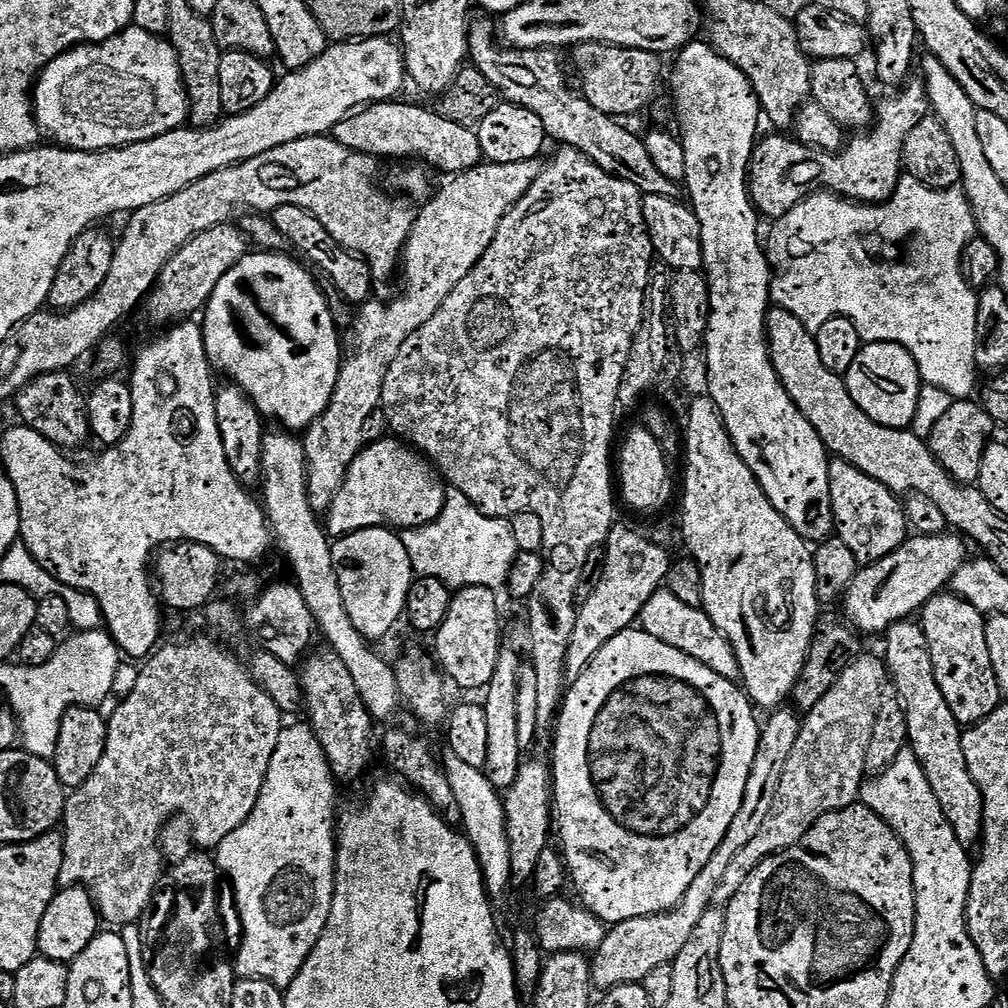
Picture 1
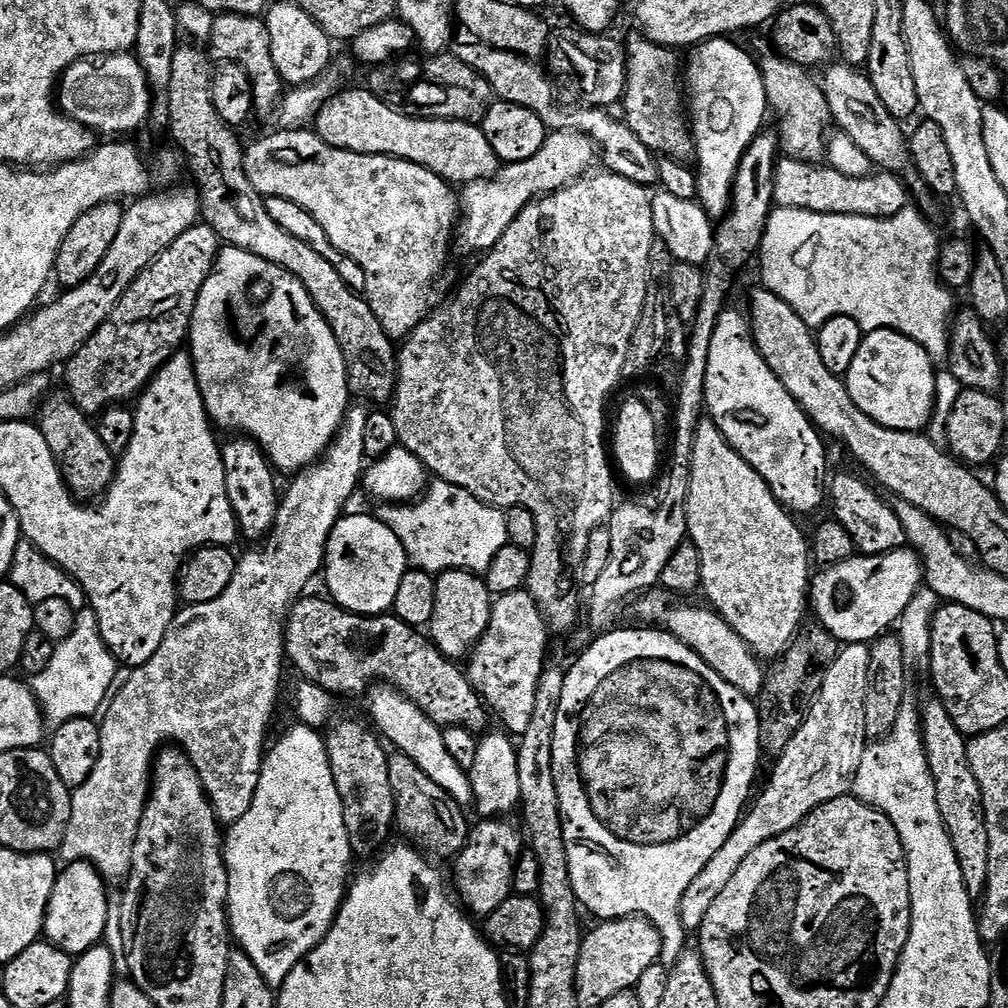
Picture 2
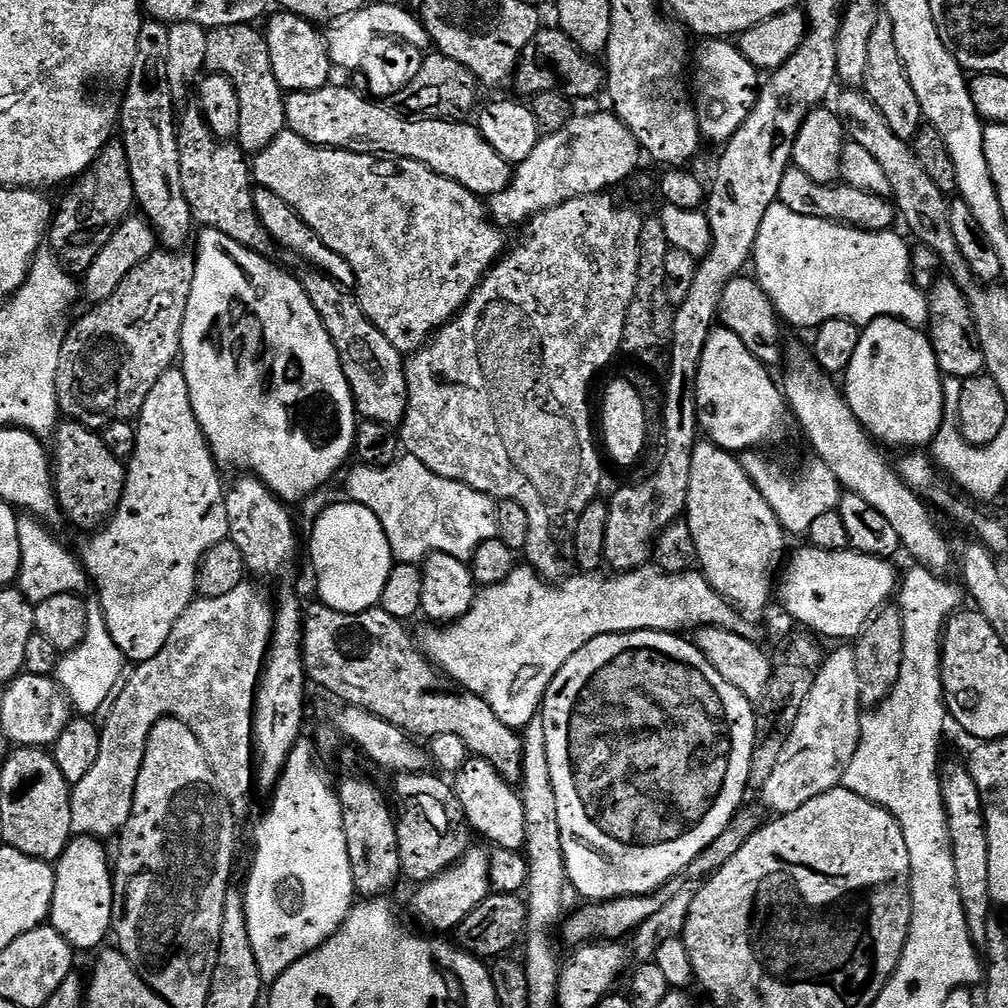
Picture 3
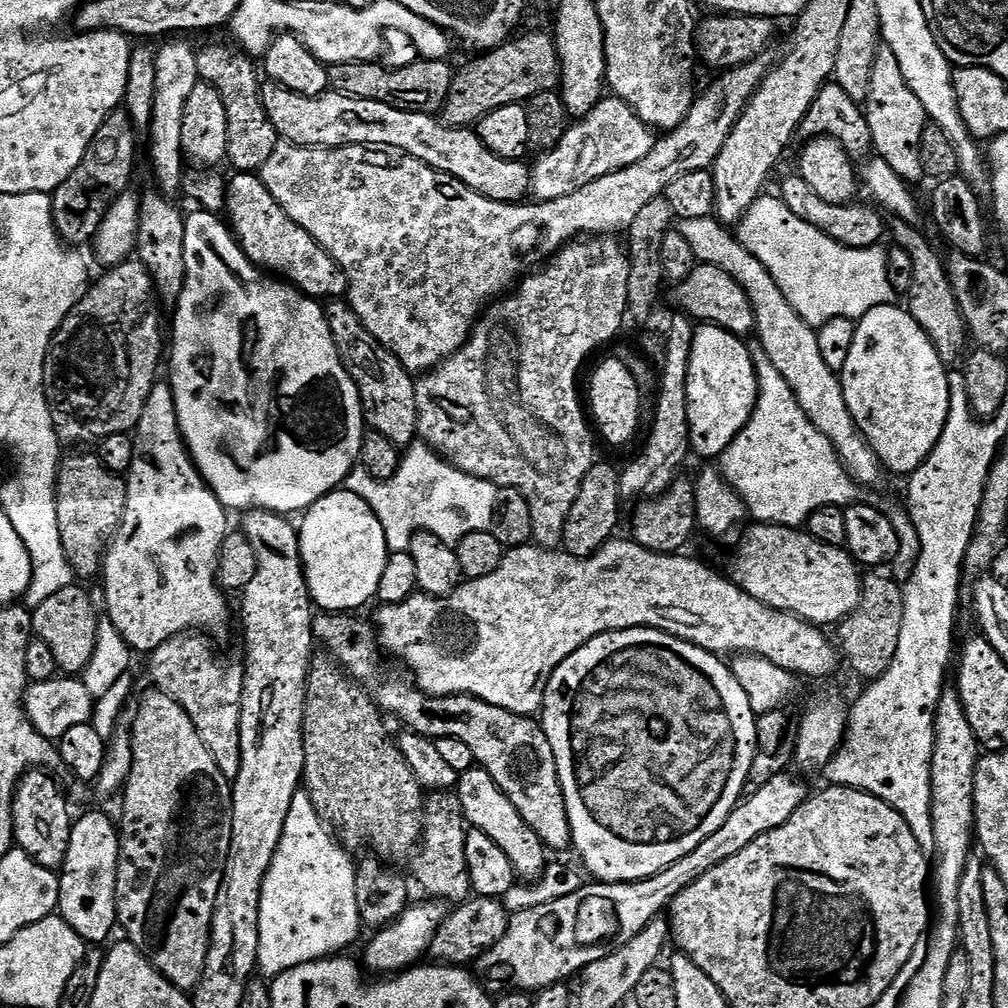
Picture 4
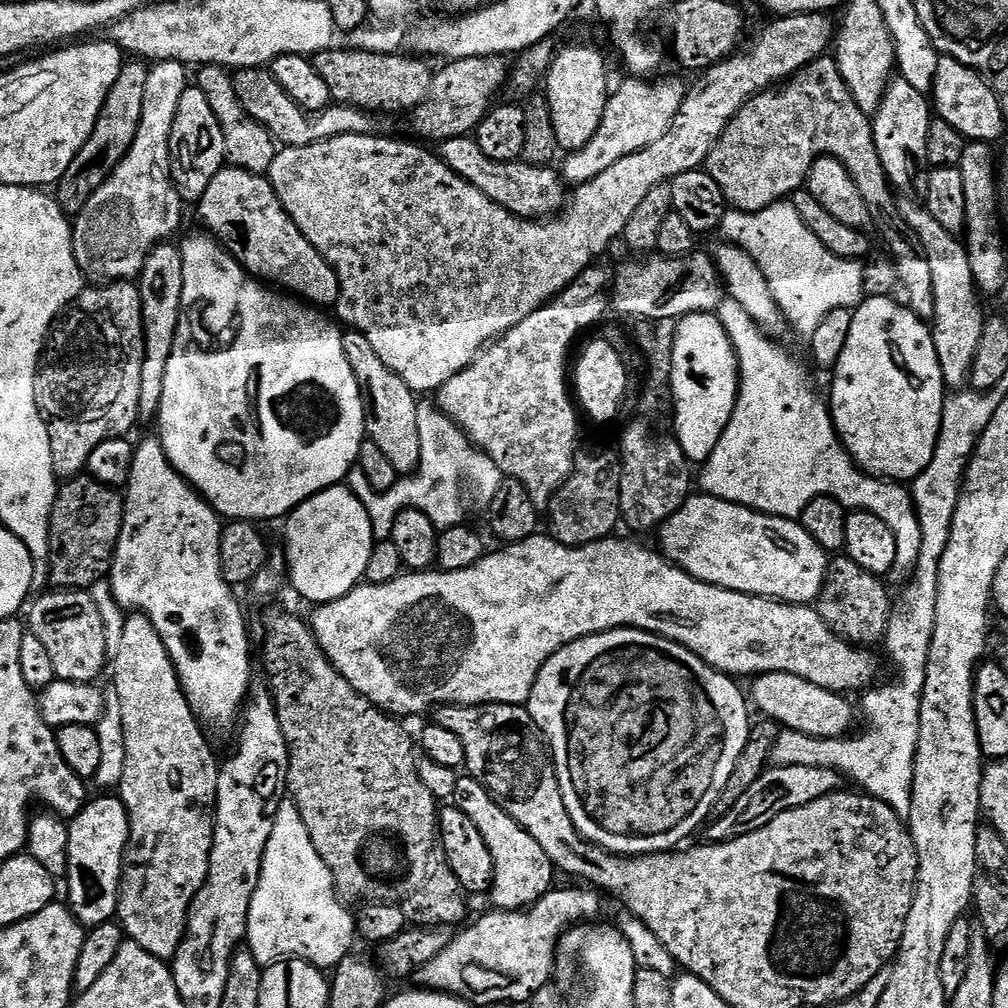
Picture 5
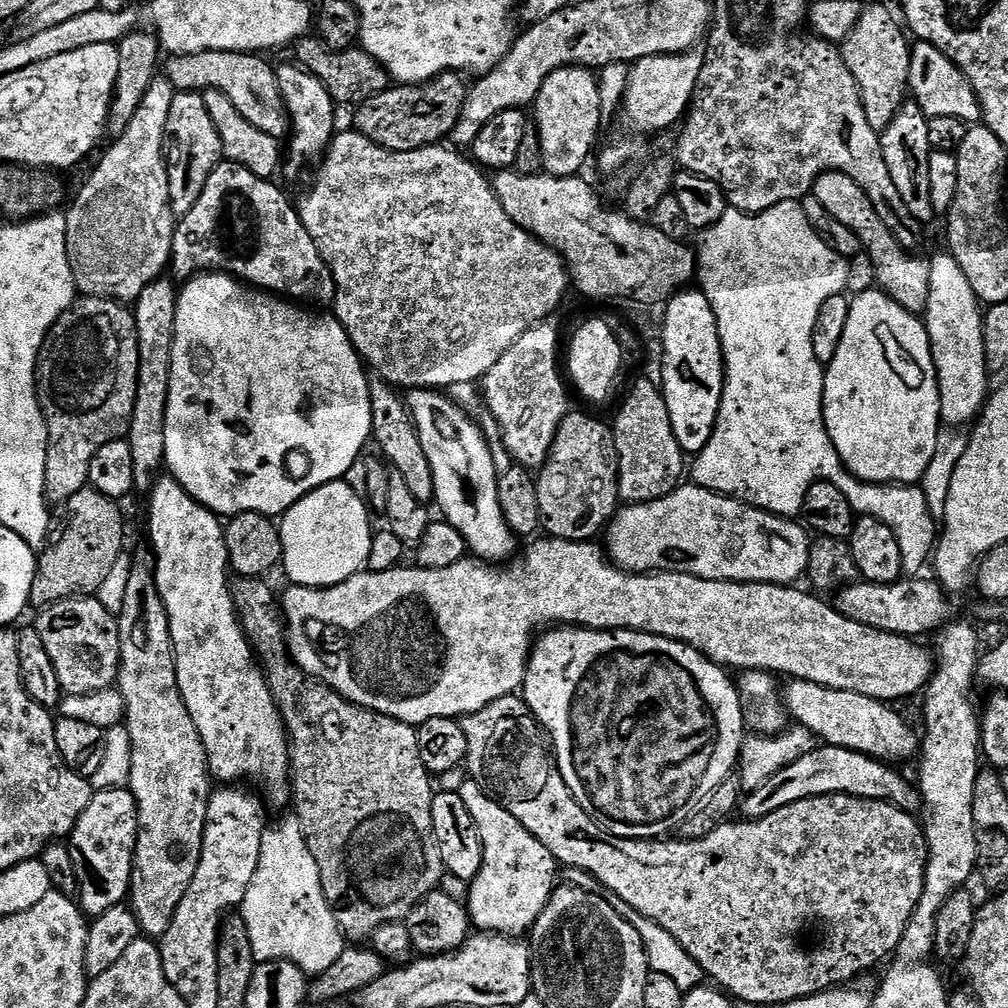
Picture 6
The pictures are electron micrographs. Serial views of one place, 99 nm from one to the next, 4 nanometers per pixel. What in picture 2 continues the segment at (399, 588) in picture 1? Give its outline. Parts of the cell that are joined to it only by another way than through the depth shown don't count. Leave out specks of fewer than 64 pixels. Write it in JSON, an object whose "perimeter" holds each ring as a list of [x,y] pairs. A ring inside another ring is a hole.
{"perimeter":[[[392,540],[392,552],[356,552],[356,568],[323,568],[322,580],[328,583],[327,595],[347,612],[358,616],[383,616],[392,612],[398,586],[410,561],[402,542]]]}

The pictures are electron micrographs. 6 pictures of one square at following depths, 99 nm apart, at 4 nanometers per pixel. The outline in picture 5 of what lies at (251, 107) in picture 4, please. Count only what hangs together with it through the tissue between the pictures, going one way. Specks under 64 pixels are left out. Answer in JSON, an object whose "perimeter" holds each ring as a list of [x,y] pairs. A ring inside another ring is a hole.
{"perimeter":[[[206,64],[195,73],[194,84],[206,94],[206,102],[210,102],[210,110],[214,110],[214,118],[218,118],[218,126],[222,126],[224,154],[227,163],[233,168],[241,168],[247,172],[267,174],[274,162],[278,145],[272,135],[262,127],[242,106],[236,93],[236,81],[229,69],[218,65]]]}

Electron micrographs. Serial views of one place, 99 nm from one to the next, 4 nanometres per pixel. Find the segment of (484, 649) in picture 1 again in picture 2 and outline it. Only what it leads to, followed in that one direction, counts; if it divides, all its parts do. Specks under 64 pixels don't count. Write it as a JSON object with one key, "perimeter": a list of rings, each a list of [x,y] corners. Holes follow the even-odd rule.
{"perimeter":[[[446,570],[439,573],[436,576],[434,618],[430,625],[430,639],[437,650],[449,660],[463,661],[469,649],[483,636],[492,619],[493,599],[483,575],[466,570]]]}

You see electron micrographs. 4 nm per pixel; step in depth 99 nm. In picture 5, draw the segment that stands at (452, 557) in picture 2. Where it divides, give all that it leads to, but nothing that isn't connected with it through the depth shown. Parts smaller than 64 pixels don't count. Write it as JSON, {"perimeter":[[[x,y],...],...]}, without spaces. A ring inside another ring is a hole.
{"perimeter":[[[421,399],[416,405],[418,442],[422,442],[422,454],[411,476],[400,478],[392,489],[385,492],[376,492],[359,466],[352,468],[346,477],[346,486],[362,502],[377,541],[391,541],[398,514],[407,508],[426,514],[437,530],[459,528],[465,523],[464,515],[468,512],[464,488],[478,503],[488,506],[506,479],[502,469],[485,452],[475,447],[433,401],[431,404],[428,400],[431,399]]]}

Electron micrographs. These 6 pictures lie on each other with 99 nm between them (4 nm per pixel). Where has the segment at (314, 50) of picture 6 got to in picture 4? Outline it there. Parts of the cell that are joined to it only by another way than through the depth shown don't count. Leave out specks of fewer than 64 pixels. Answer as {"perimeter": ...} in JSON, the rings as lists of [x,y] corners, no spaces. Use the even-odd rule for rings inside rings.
{"perimeter":[[[417,58],[410,64],[391,68],[380,62],[352,61],[345,64],[331,65],[328,68],[328,82],[331,91],[340,92],[343,96],[353,96],[363,100],[377,100],[407,112],[436,114],[443,109],[450,94],[454,68],[451,68],[449,64],[447,59],[427,60]]]}

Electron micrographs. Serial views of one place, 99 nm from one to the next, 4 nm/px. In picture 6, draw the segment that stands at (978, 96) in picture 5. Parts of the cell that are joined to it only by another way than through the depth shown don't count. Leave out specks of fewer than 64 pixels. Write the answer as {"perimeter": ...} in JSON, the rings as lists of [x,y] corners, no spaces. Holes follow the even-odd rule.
{"perimeter":[[[927,42],[912,44],[908,91],[911,99],[927,117],[954,117],[963,120],[969,126],[975,125],[981,119],[980,100],[976,97],[976,91],[972,89],[972,83],[966,79],[963,70],[933,44]]]}

